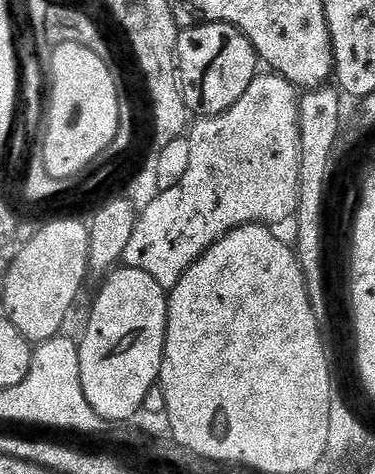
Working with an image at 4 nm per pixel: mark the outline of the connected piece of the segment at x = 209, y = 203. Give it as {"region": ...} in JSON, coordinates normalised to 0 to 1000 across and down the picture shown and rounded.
{"region":[[[696,152],[688,154],[685,165],[669,177],[669,186],[659,186],[659,194],[648,194],[648,203],[637,203],[635,217],[621,219],[605,236],[595,236],[571,249],[528,247],[512,259],[509,272],[499,283],[509,312],[509,338],[501,340],[499,363],[491,365],[488,380],[467,390],[467,395],[413,414],[400,428],[373,437],[365,470],[360,473],[360,489],[349,489],[349,508],[341,511],[333,525],[331,559],[347,570],[392,574],[392,582],[403,582],[403,591],[413,591],[413,599],[424,599],[448,616],[467,608],[467,599],[477,599],[477,591],[499,574],[499,565],[509,565],[509,557],[520,557],[520,549],[531,549],[531,540],[541,540],[541,532],[552,532],[552,523],[563,523],[581,506],[613,494],[627,481],[672,477],[677,473],[704,473],[728,481],[736,479],[736,468],[760,468],[768,460],[773,466],[789,454],[792,432],[797,430],[797,338],[803,335],[800,236],[803,209],[795,184],[779,181],[752,156]]]}

